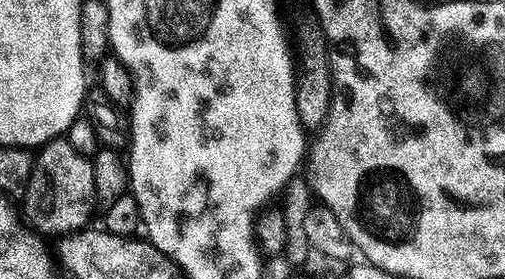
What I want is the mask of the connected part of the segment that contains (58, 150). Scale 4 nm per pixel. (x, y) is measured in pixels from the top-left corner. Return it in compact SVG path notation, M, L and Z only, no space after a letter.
M66 138L49 140L41 144L32 162L32 173L22 193L23 215L37 233L45 237L59 238L69 232L79 232L89 227L92 207L97 207L94 190L94 170L87 156L78 154Z

